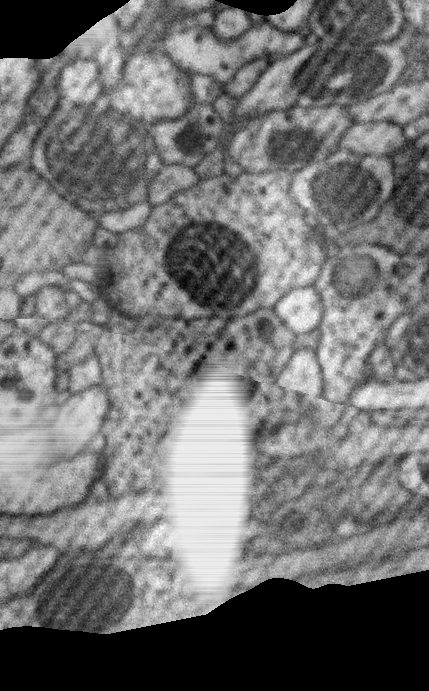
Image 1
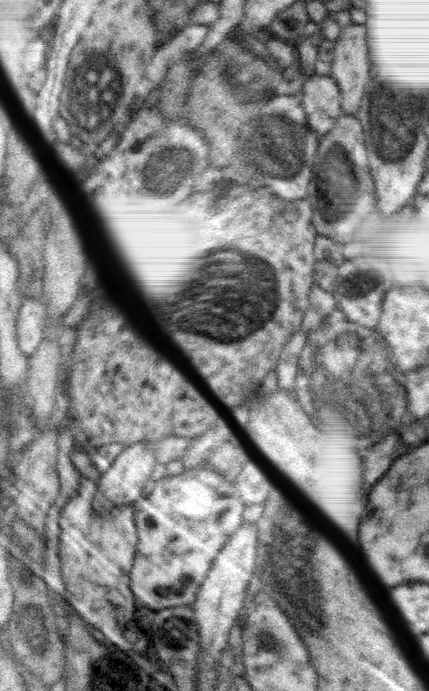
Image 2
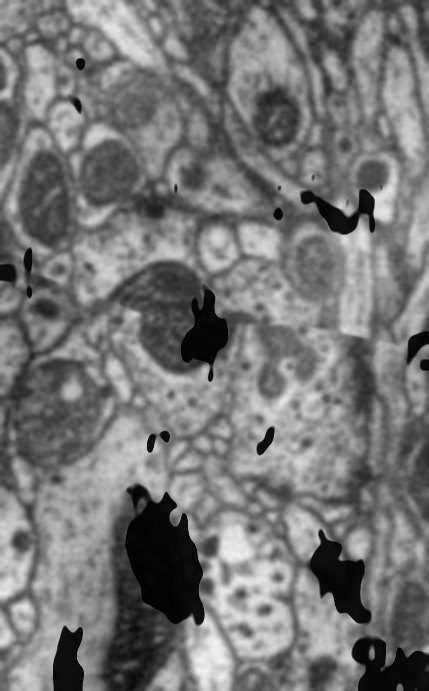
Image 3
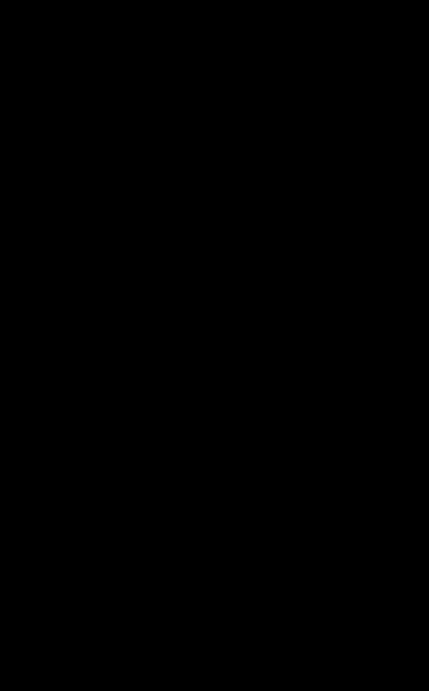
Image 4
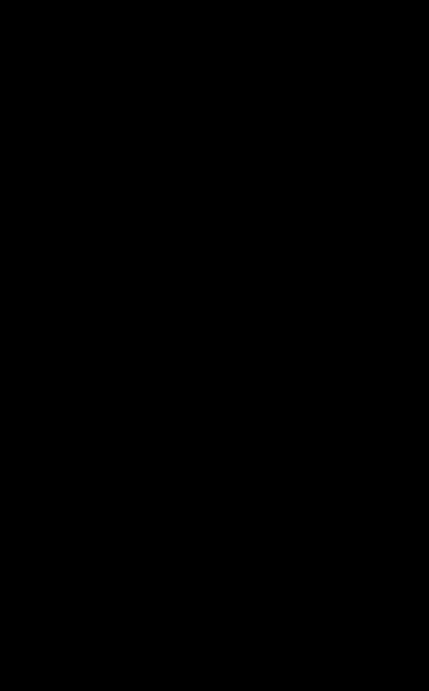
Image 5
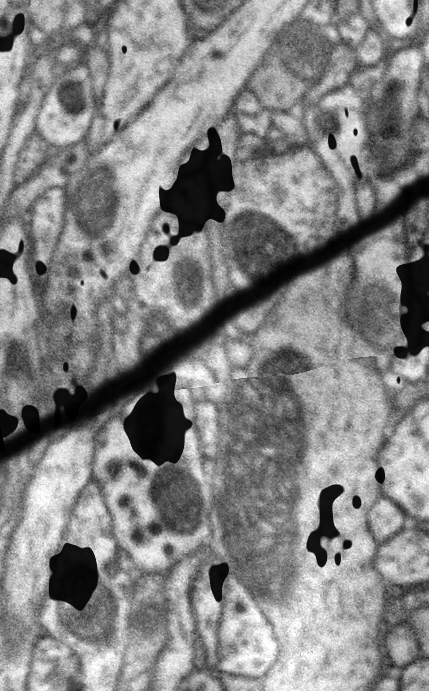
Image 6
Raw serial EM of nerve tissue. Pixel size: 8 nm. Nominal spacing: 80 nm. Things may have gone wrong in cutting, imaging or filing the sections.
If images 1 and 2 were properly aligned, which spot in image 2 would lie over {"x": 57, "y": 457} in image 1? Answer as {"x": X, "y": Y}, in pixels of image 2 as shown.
{"x": 103, "y": 493}

